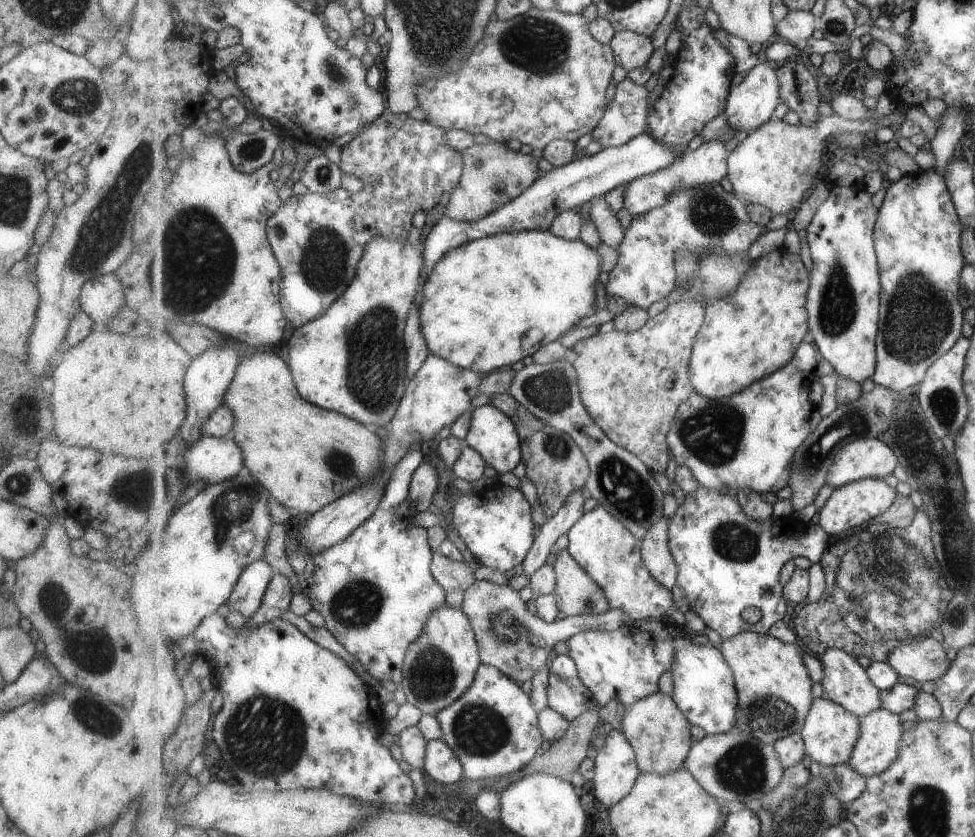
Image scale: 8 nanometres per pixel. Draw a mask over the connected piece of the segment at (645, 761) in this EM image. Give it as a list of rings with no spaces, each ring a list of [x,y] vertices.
[[[661,691],[642,698],[626,711],[623,728],[625,736],[636,750],[640,769],[646,773],[666,775],[685,768],[685,761],[697,741],[692,733],[692,724],[684,716],[681,707],[671,695]]]

